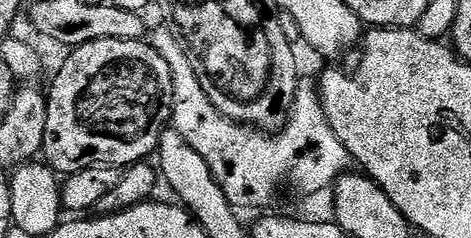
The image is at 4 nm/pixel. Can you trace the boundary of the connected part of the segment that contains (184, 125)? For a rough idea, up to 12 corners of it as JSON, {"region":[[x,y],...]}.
{"region":[[170,27],[149,43],[173,78],[170,123],[236,210],[286,180],[315,196],[352,167],[314,75],[274,134],[230,120]]}

